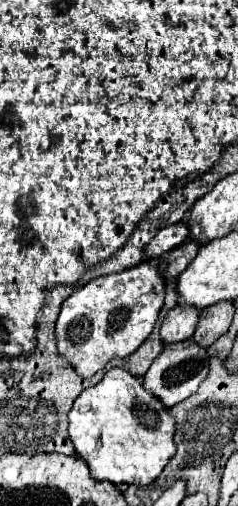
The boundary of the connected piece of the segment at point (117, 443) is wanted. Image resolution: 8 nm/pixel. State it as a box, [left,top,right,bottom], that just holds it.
[68,367,174,485]

